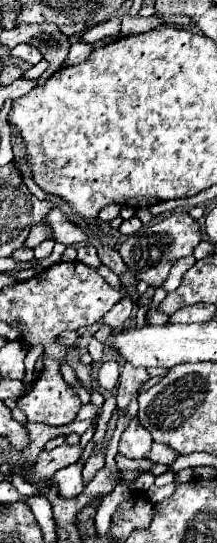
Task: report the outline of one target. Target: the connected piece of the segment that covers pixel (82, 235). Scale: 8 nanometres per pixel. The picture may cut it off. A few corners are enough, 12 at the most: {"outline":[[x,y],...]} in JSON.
{"outline":[[52,209],[42,219],[52,229],[52,241],[74,245],[90,239],[64,213]]}

